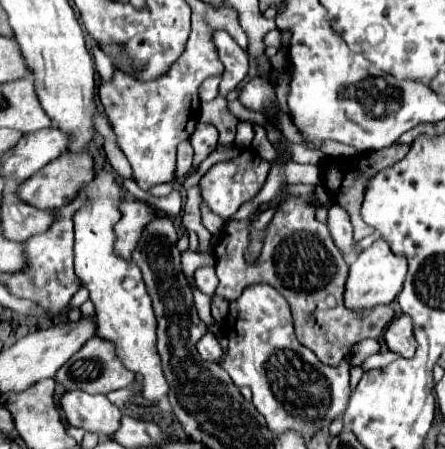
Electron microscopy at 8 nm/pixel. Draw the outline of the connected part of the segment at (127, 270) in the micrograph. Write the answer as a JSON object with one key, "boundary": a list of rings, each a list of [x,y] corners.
{"boundary":[[[106,168],[94,170],[94,178],[80,190],[84,206],[74,212],[74,268],[80,284],[88,288],[90,300],[96,312],[96,336],[114,344],[122,364],[136,374],[142,384],[142,396],[148,402],[160,402],[170,384],[164,378],[160,356],[156,350],[156,316],[152,310],[152,298],[146,292],[142,272],[138,264],[124,260],[114,252],[116,234],[114,224],[122,218],[120,202],[124,198],[124,188]]]}

